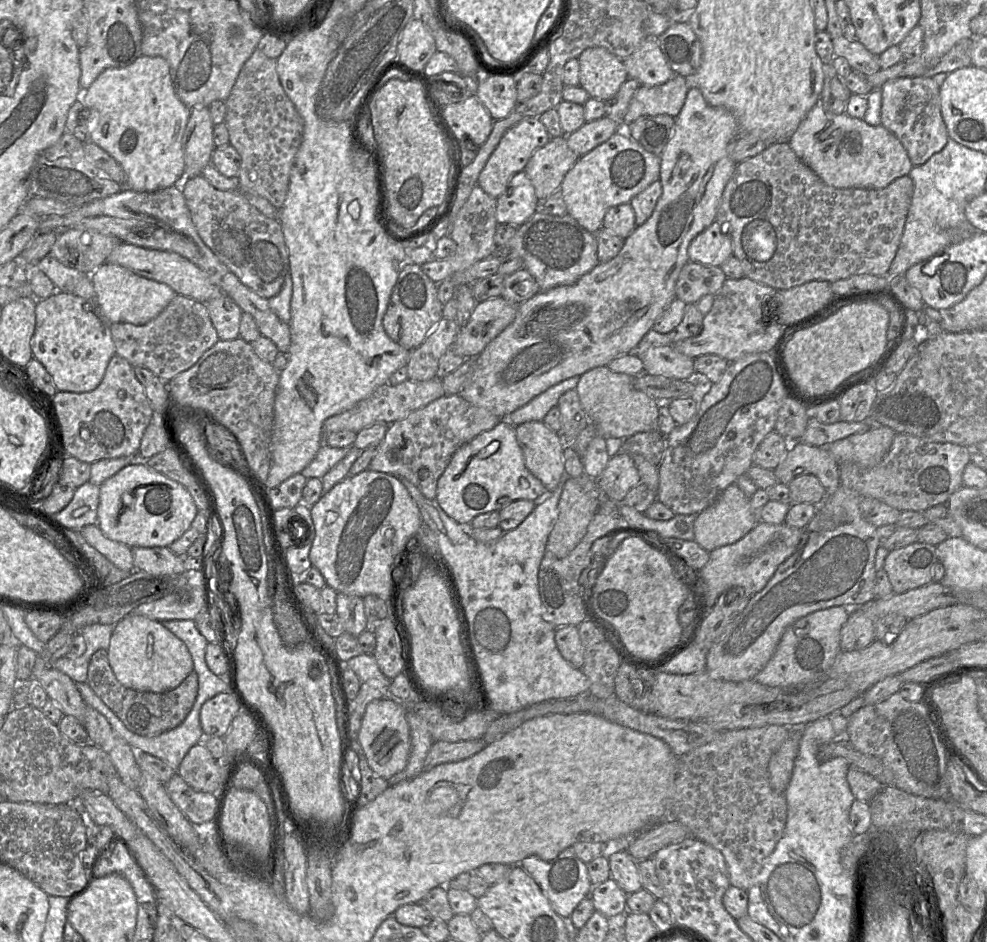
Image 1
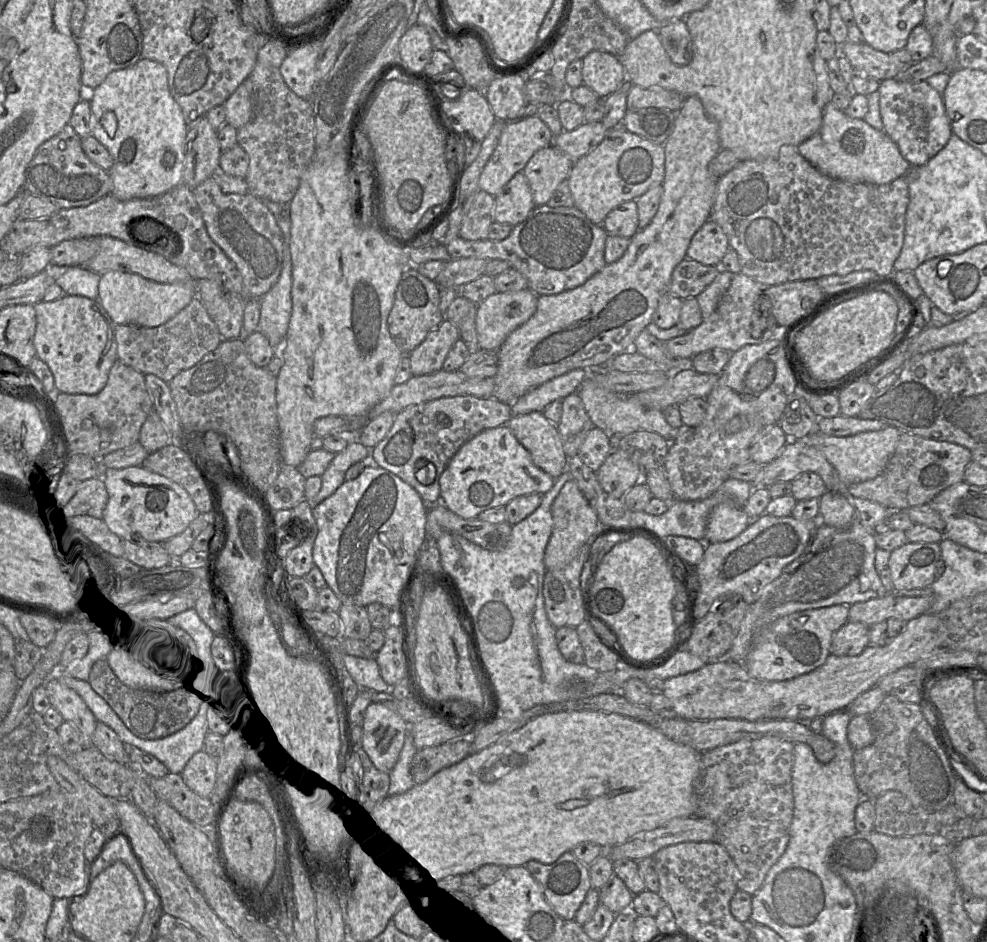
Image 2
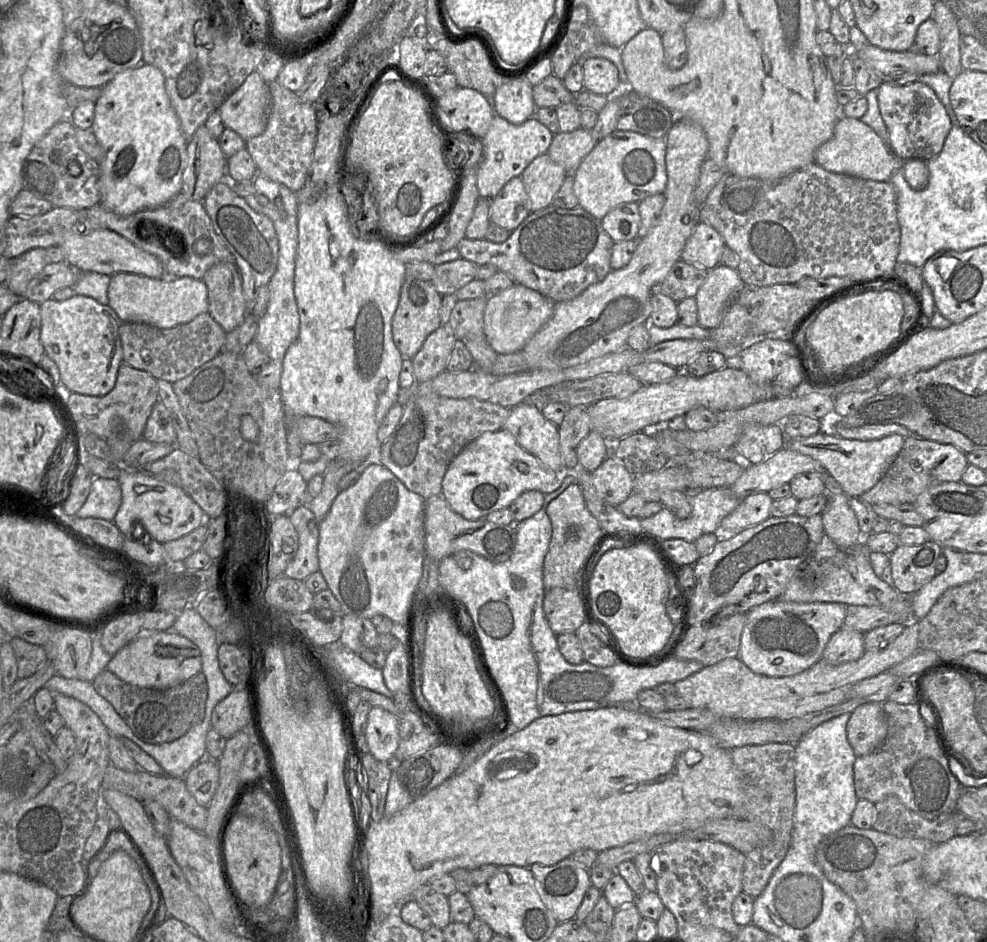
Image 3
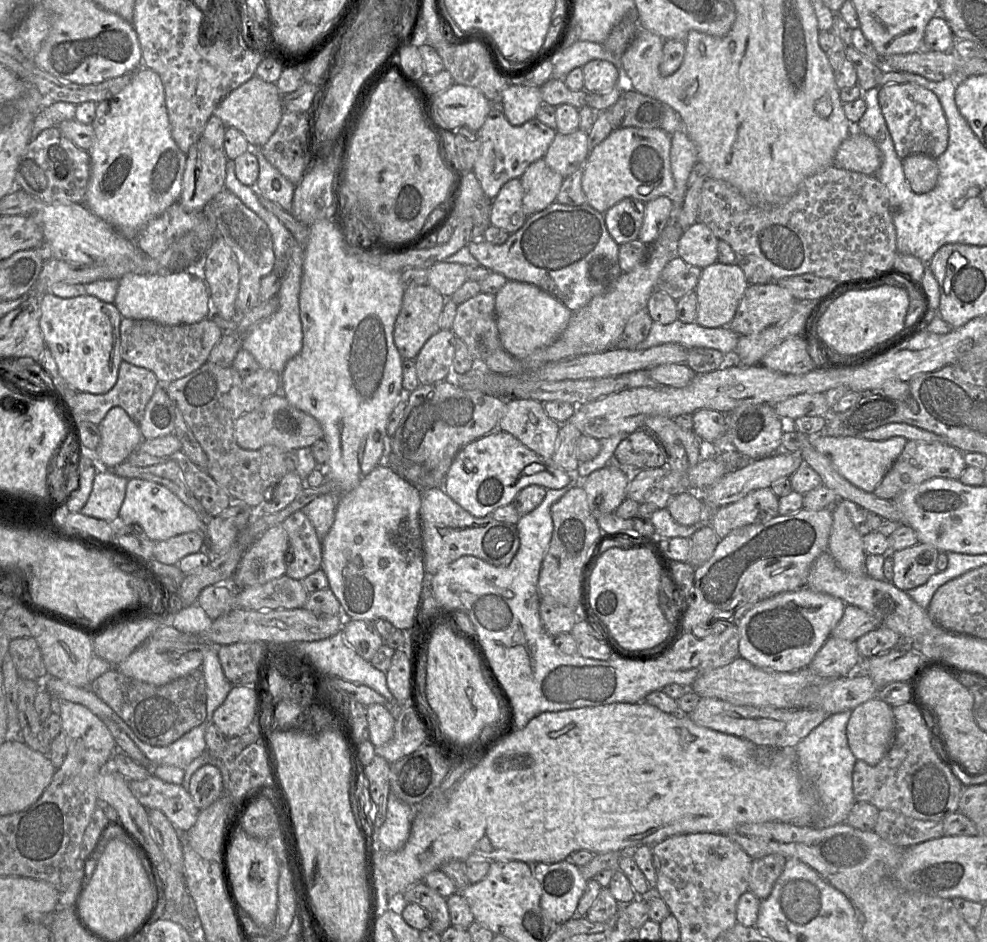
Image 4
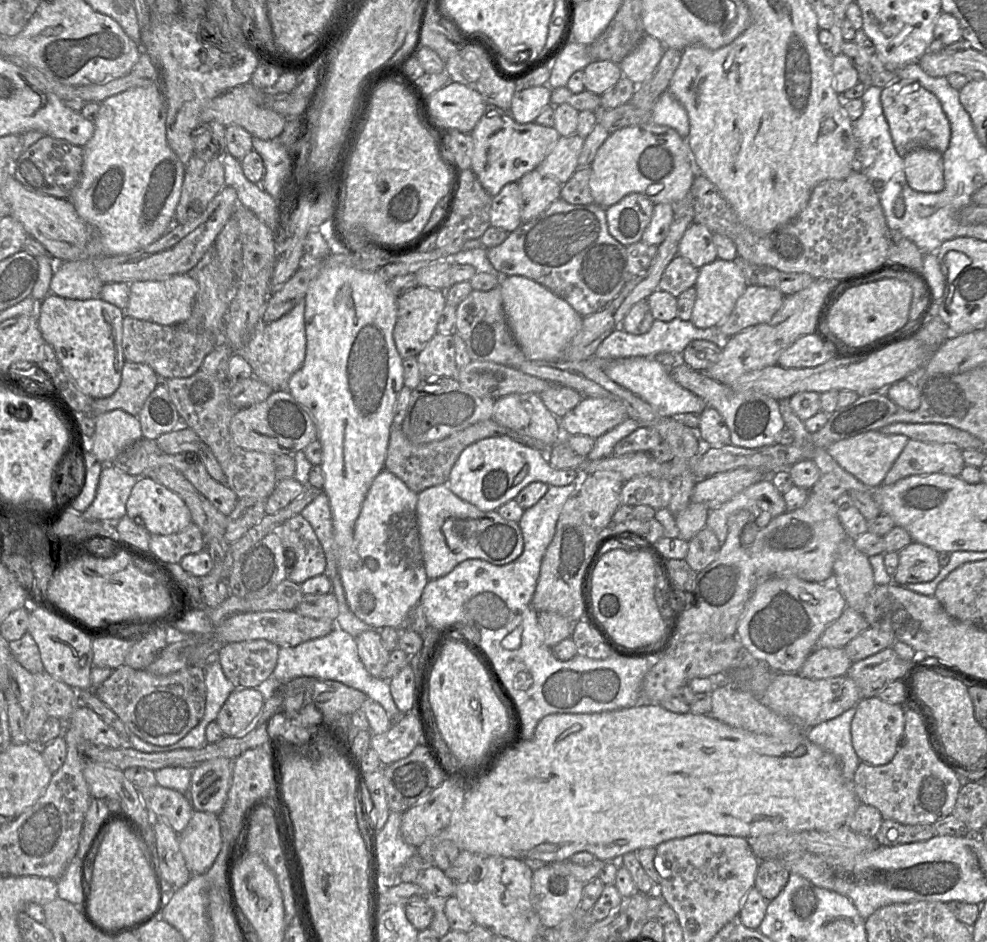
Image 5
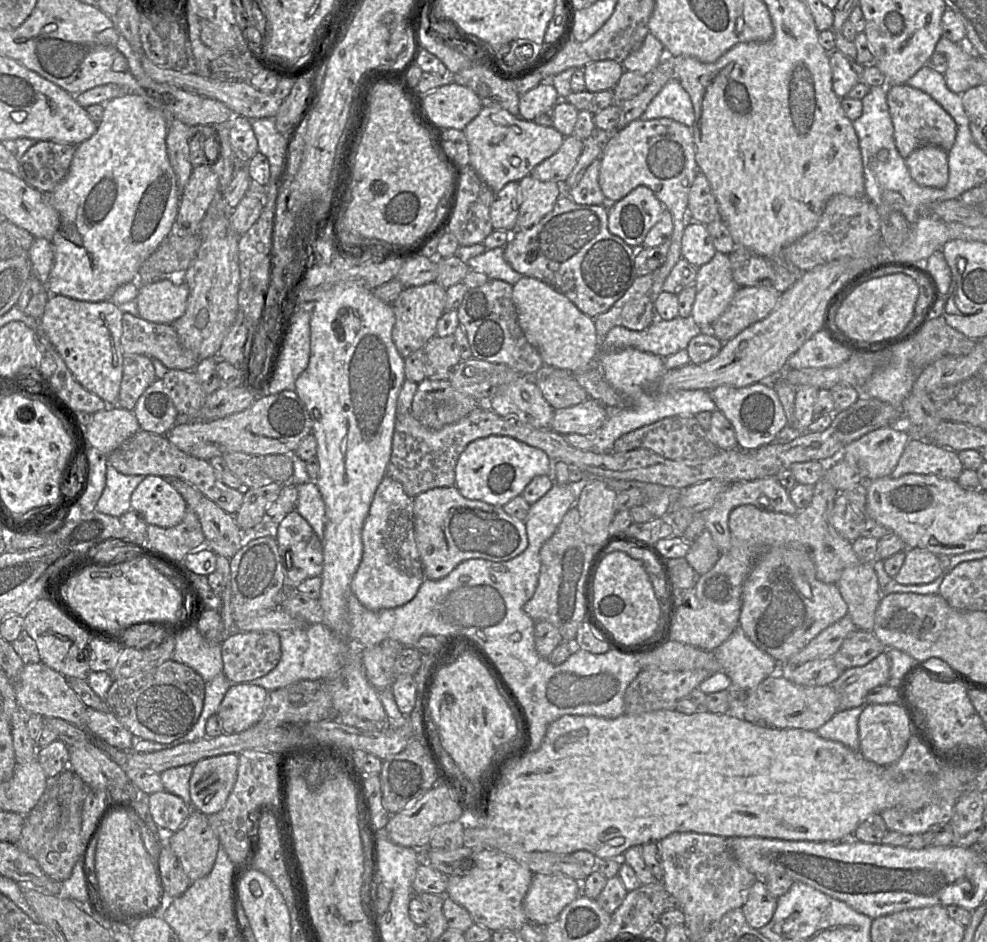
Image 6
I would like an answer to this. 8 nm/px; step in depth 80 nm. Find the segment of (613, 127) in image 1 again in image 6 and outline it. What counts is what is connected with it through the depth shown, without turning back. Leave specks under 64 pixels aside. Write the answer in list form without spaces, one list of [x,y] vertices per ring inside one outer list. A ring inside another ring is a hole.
[[[574,135],[564,137],[558,151],[538,164],[530,173],[541,181],[563,184],[574,169],[584,143]]]

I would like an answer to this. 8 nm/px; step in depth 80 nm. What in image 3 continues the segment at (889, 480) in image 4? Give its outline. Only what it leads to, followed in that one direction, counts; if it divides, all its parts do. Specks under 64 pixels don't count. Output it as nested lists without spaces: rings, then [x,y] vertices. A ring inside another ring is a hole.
[[[909,436],[882,478],[860,499],[873,504],[914,503],[927,488],[946,482],[961,481],[969,464],[966,453],[950,444],[942,444],[921,437]]]

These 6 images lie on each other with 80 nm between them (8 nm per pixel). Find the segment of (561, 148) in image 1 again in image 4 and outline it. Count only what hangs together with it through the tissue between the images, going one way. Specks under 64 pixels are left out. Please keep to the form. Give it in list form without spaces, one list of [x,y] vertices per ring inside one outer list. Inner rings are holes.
[[[544,159],[530,164],[519,179],[523,188],[523,211],[527,217],[556,202],[564,181],[564,177],[551,169]]]

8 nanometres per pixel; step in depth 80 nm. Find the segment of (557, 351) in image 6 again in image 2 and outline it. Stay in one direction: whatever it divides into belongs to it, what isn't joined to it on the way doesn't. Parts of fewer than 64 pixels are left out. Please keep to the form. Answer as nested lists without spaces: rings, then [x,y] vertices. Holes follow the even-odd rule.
[[[530,289],[510,292],[495,292],[477,304],[476,330],[480,349],[497,350],[507,336],[524,324],[535,313],[538,295]]]

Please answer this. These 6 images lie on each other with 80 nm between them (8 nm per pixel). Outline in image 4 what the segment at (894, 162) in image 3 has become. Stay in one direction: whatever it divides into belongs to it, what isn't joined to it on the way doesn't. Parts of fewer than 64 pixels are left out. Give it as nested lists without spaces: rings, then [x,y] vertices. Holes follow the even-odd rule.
[[[854,130],[839,146],[834,165],[853,172],[875,175],[882,164],[882,154],[875,142]]]

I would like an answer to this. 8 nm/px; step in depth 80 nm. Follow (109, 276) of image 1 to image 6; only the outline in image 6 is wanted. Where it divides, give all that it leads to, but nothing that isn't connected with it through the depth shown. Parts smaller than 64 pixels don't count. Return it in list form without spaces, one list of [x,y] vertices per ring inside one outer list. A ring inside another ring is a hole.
[[[162,279],[140,285],[136,302],[138,316],[154,323],[172,324],[186,311],[188,287],[181,279]]]

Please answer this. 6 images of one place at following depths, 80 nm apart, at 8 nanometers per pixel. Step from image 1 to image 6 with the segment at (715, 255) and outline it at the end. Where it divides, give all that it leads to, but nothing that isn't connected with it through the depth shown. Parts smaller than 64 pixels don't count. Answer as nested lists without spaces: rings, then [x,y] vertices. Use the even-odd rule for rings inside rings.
[[[689,220],[681,241],[682,258],[699,268],[708,263],[715,253],[716,249],[706,225]]]

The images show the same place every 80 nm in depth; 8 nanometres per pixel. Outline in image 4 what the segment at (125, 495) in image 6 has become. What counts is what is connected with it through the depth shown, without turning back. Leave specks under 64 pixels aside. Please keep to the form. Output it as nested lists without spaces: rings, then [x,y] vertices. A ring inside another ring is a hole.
[[[107,470],[99,471],[94,478],[91,494],[80,513],[112,522],[119,515],[128,480]]]

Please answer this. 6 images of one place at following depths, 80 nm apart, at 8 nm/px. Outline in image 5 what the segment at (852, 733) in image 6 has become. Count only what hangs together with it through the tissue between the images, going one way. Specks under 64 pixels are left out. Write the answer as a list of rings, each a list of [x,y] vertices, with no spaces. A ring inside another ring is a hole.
[[[852,707],[839,716],[805,731],[811,742],[838,759],[843,777],[849,783],[852,783],[858,765],[863,762],[855,752],[851,739],[851,722],[855,712],[856,707]]]

